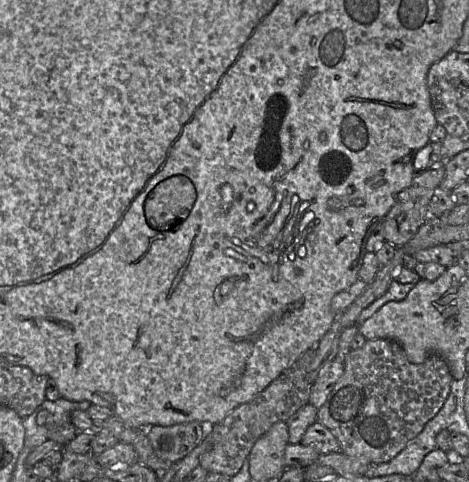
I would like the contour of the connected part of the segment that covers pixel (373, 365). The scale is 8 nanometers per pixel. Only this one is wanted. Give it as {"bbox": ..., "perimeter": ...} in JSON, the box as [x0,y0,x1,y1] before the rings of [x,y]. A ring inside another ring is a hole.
{"bbox":[317,339,453,465],"perimeter":[[[387,339],[367,340],[363,347],[351,350],[344,358],[344,373],[334,385],[326,402],[317,410],[317,422],[323,424],[335,436],[340,452],[355,458],[366,458],[372,465],[388,462],[393,459],[404,447],[413,440],[442,408],[451,389],[453,377],[446,361],[438,354],[430,354],[421,364],[412,364],[408,361],[403,348],[395,341]]]}

